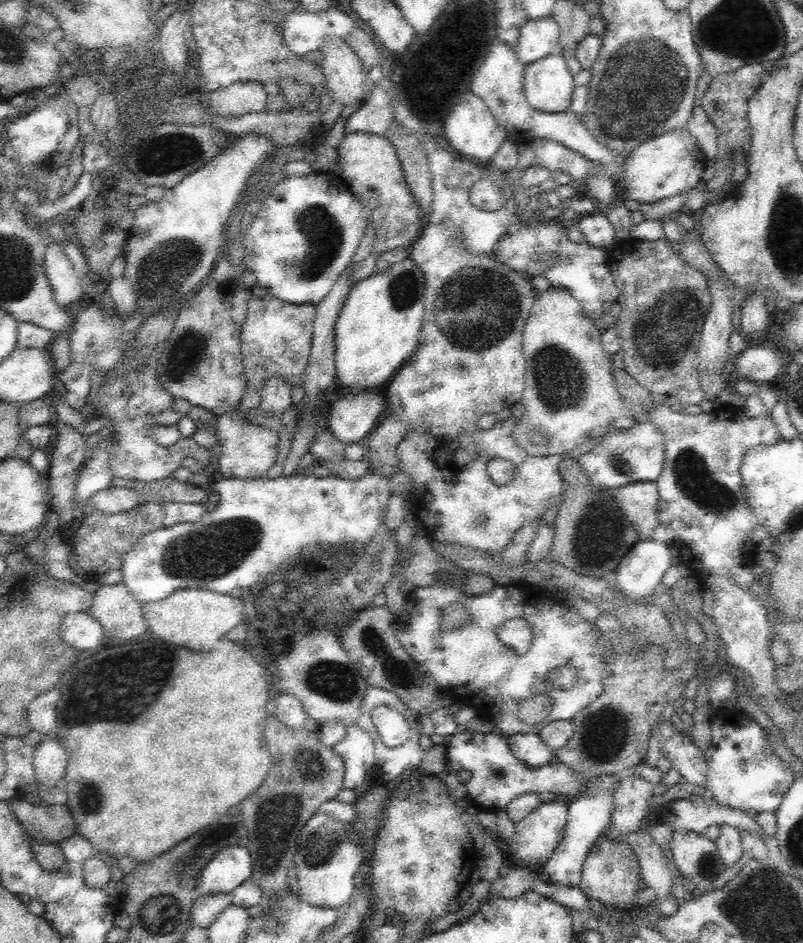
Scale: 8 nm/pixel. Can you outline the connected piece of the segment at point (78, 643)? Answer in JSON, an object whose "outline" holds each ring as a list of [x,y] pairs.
{"outline":[[[90,611],[68,613],[61,620],[60,636],[67,645],[78,650],[96,648],[102,638],[106,638],[102,625]]]}

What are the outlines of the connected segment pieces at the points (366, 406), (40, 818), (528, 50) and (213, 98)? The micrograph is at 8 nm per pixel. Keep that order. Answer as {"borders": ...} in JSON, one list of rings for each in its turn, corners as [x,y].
{"borders":[[[[360,392],[334,402],[328,414],[328,428],[342,444],[360,443],[366,439],[388,411],[382,394]]],[[[22,796],[11,799],[9,807],[26,834],[38,840],[62,843],[77,833],[68,804],[39,805],[32,801],[32,797]]],[[[552,16],[538,20],[529,19],[522,26],[518,40],[513,46],[518,60],[528,65],[549,54],[562,54],[559,32],[558,22]]],[[[238,81],[226,88],[202,94],[208,107],[220,117],[241,117],[264,110],[265,85],[256,81]]]]}

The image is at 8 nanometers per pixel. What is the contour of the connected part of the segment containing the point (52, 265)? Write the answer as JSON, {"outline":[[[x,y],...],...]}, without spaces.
{"outline":[[[50,240],[44,253],[44,271],[53,297],[60,306],[64,307],[83,294],[83,281],[78,278],[74,266],[63,251],[63,244]]]}

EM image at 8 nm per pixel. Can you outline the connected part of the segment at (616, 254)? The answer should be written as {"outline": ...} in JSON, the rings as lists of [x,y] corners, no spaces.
{"outline":[[[632,237],[617,242],[608,252],[607,264],[614,283],[618,286],[616,302],[621,306],[620,316],[615,324],[622,338],[622,348],[617,360],[639,385],[648,389],[653,402],[672,406],[680,404],[683,407],[700,404],[706,399],[706,393],[702,391],[699,381],[698,353],[703,320],[711,301],[709,279],[701,271],[687,265],[666,238],[650,242]]]}

